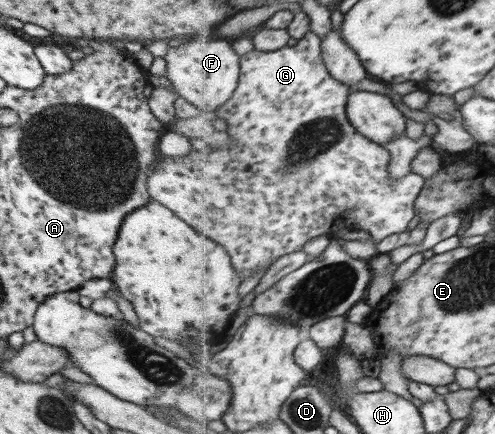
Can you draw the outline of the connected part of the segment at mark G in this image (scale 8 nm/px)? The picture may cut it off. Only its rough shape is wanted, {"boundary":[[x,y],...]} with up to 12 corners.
{"boundary":[[309,32],[245,54],[220,140],[149,196],[242,280],[343,228],[405,232],[426,178],[346,111]]}

